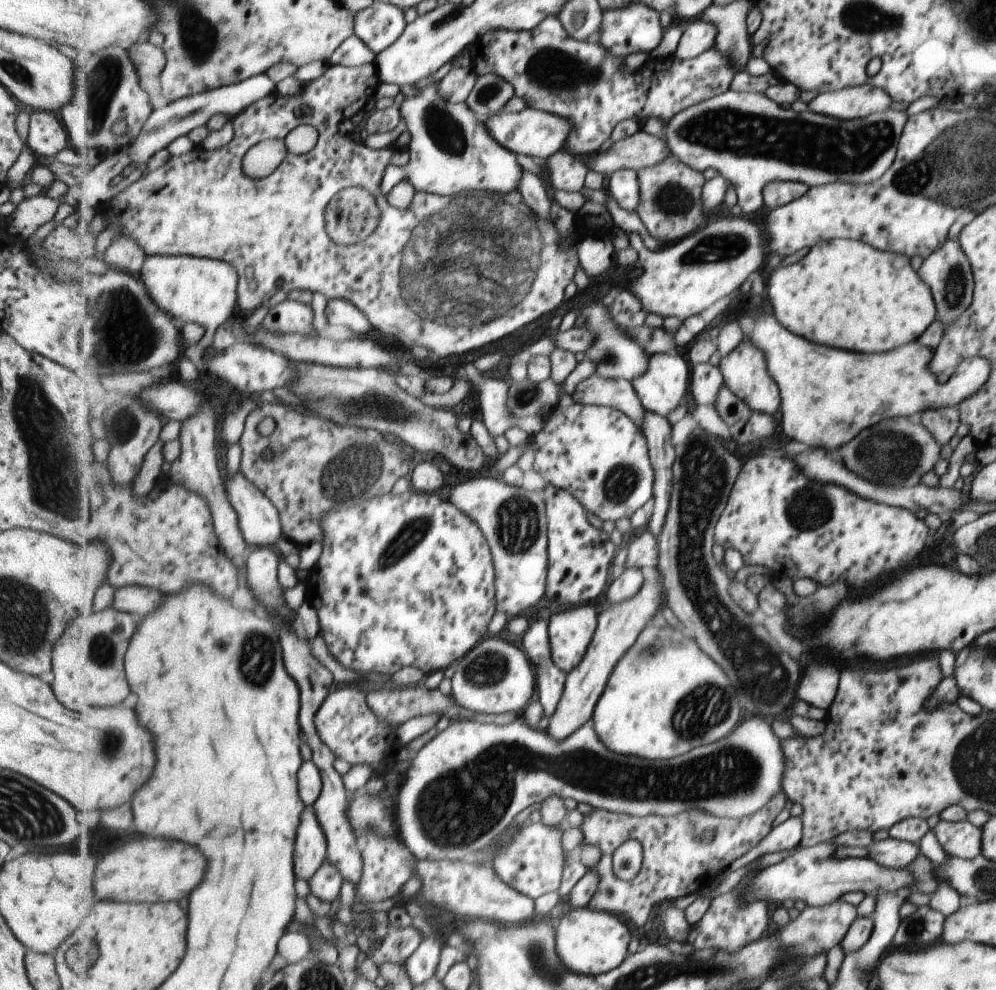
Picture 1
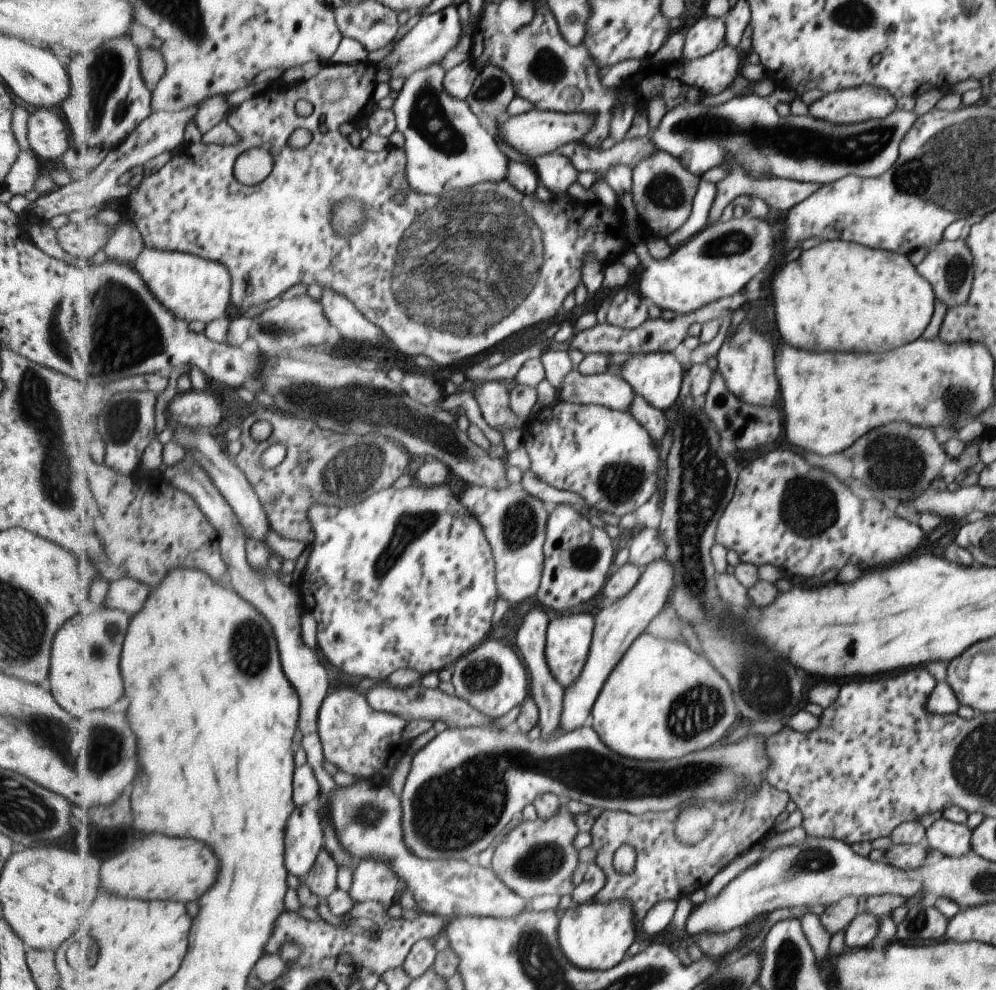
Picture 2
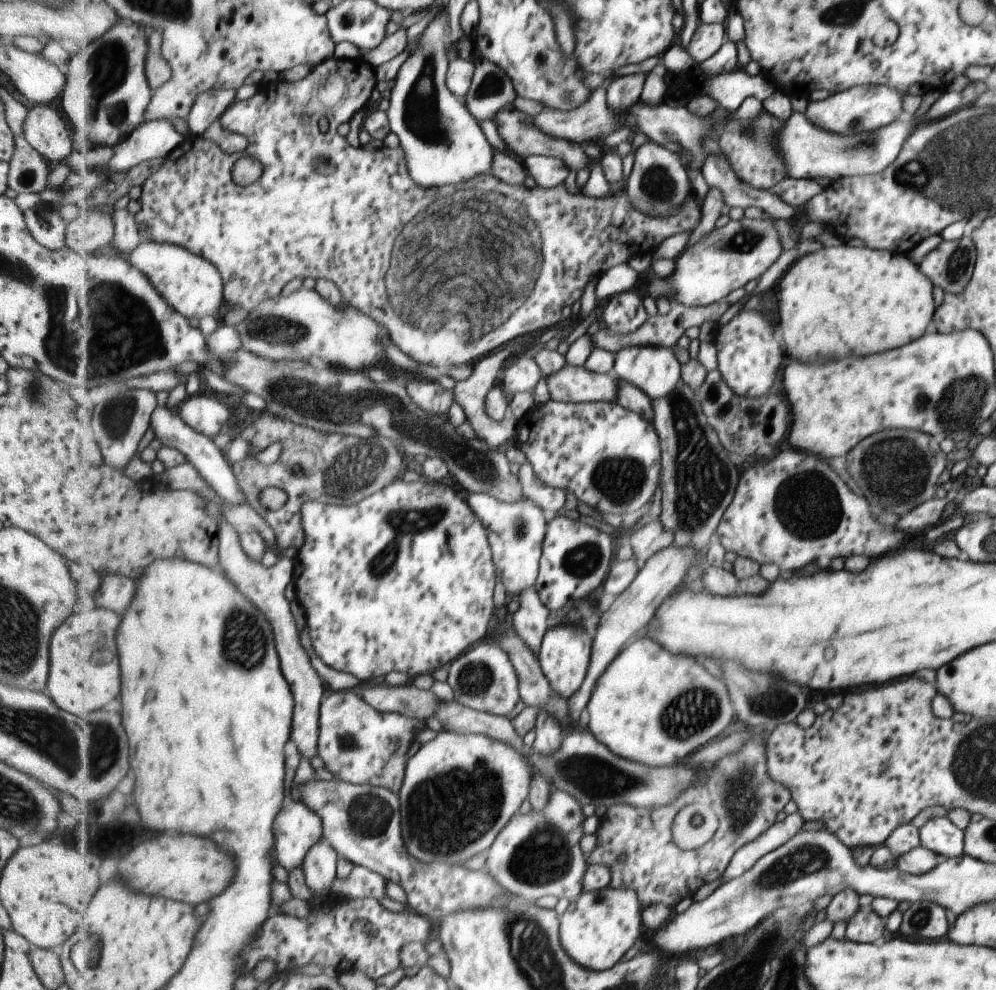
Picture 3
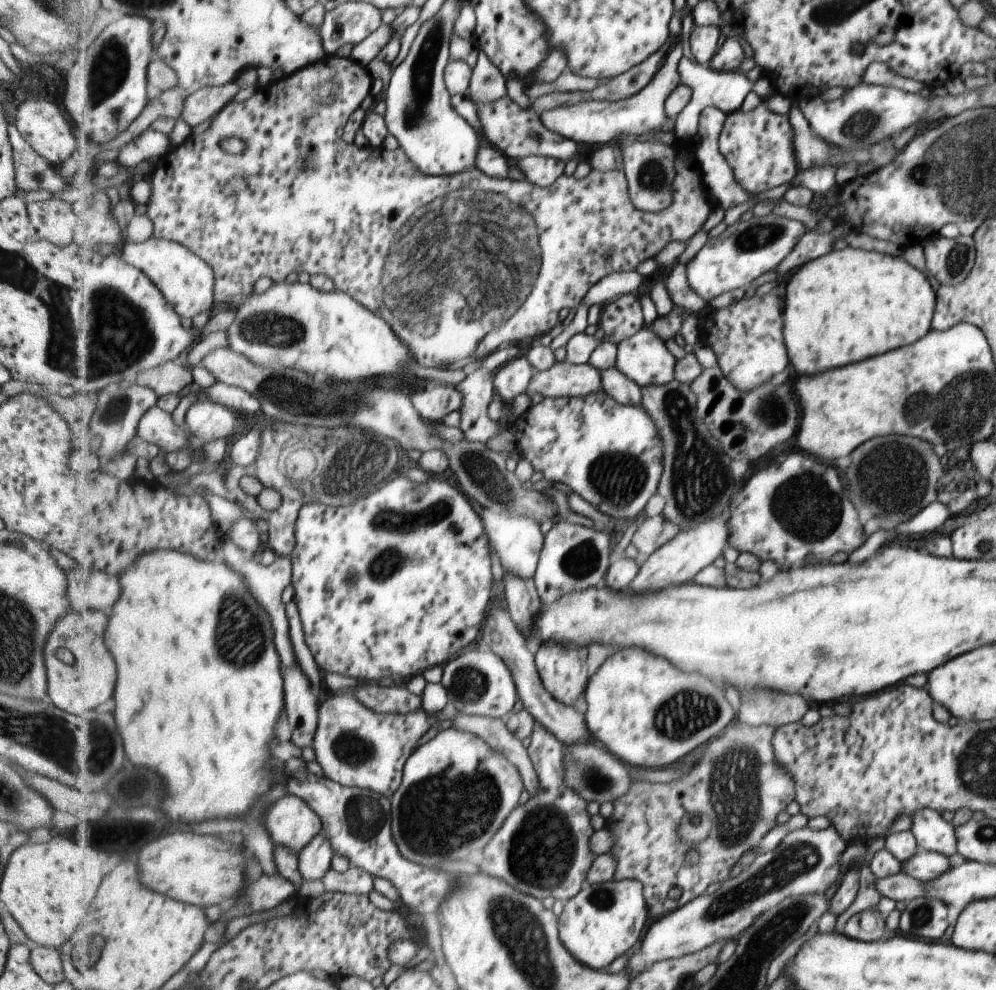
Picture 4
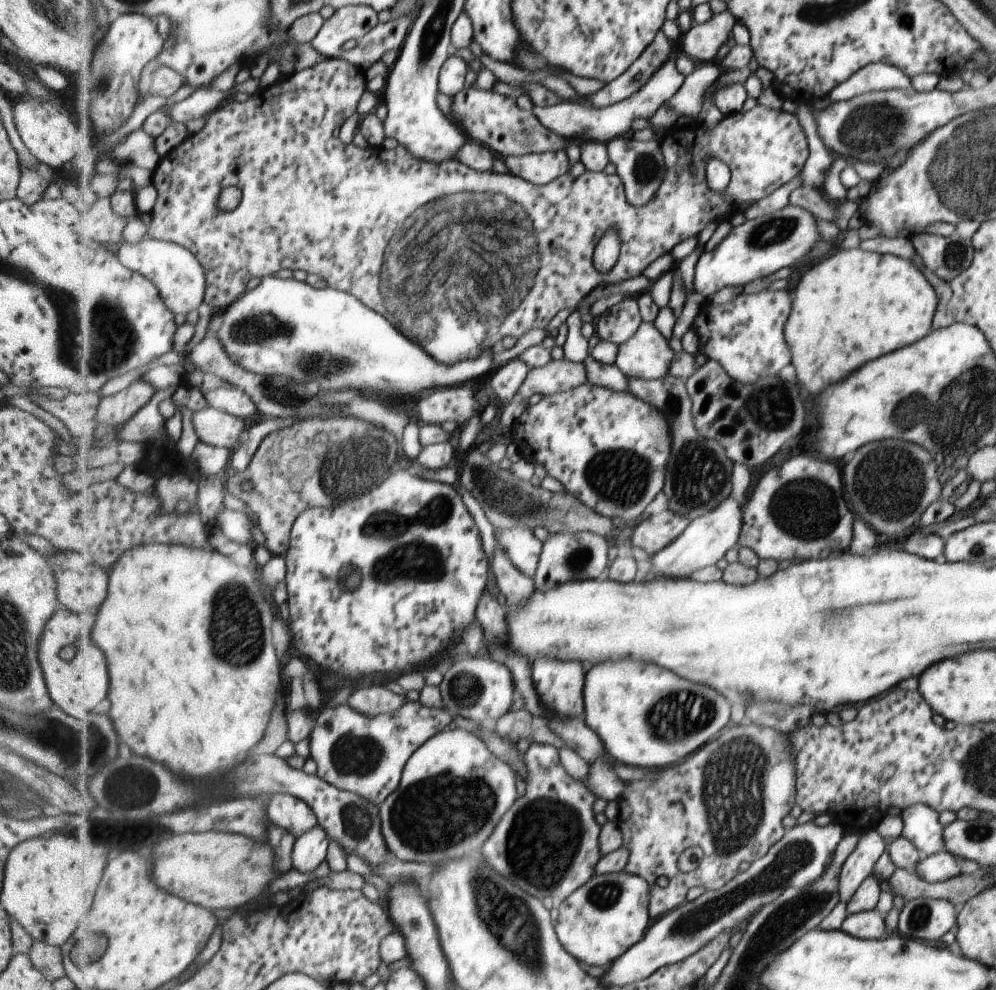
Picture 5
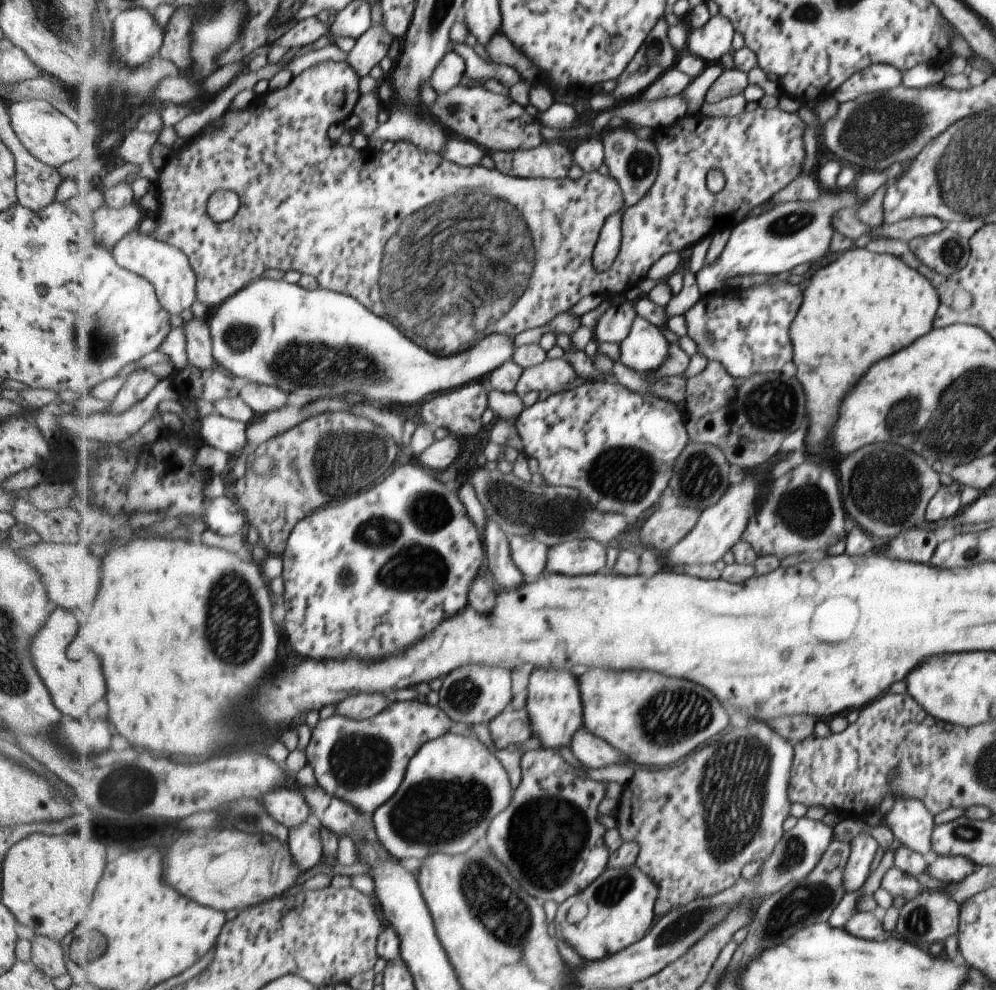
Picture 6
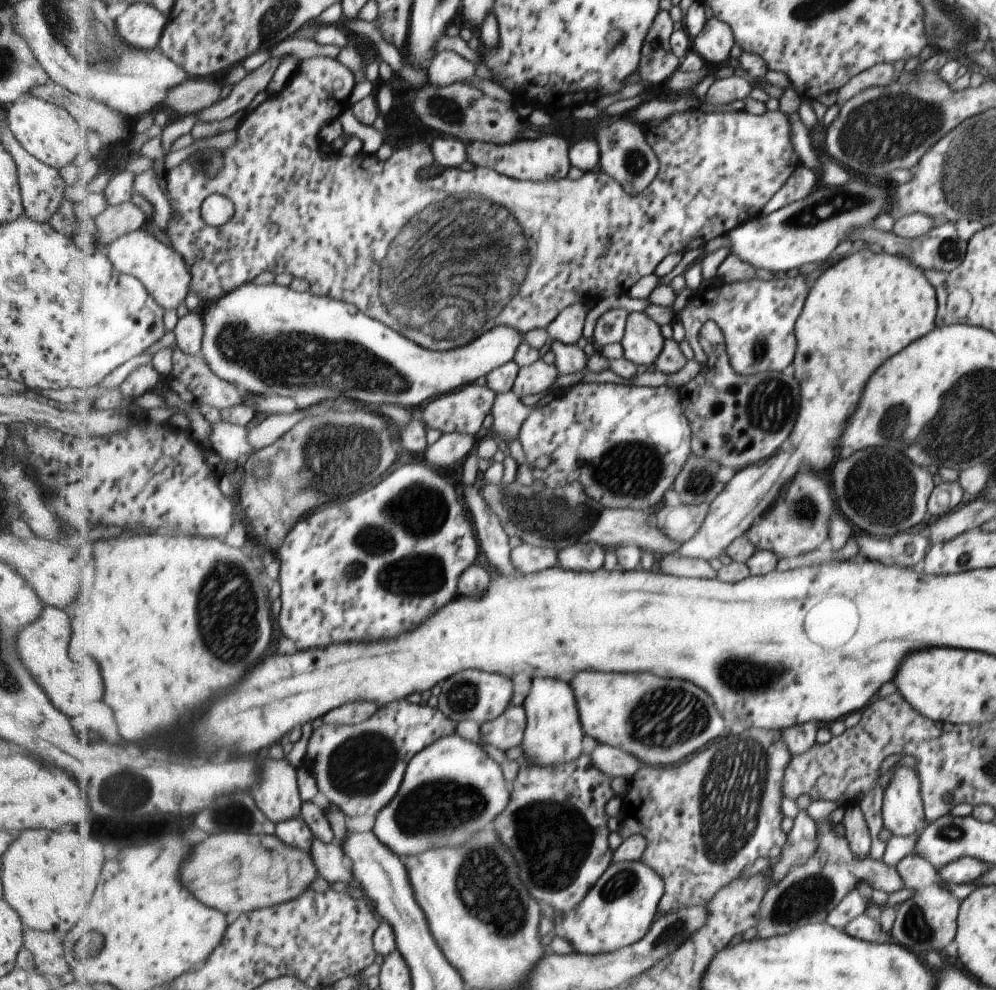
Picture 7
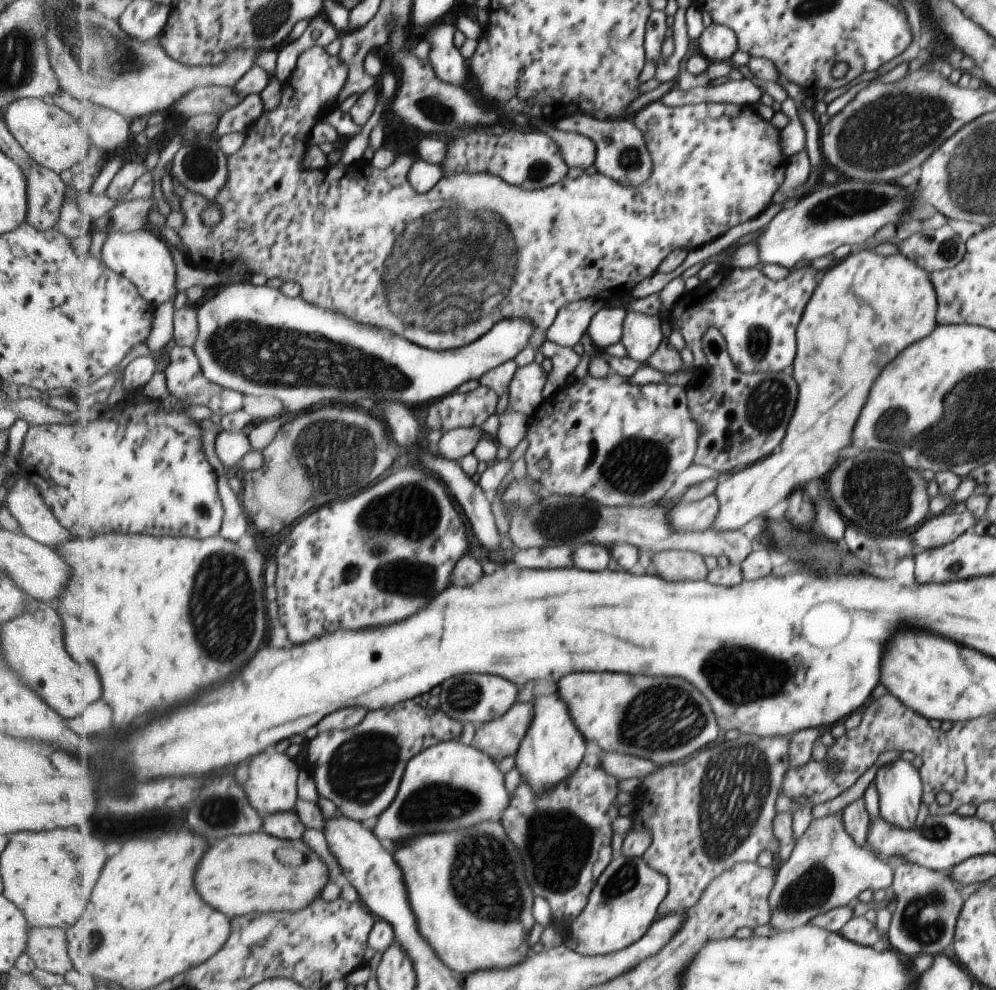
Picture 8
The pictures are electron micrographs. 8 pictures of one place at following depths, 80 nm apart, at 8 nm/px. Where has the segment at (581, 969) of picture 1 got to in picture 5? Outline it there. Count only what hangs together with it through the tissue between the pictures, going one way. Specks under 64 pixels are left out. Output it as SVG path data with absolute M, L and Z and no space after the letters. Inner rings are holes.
M627 871L595 875L581 889L577 889L565 901L557 903L559 916L556 920L556 930L559 940L576 959L593 966L609 966L617 961L632 946L638 944L646 936L652 914L649 914L651 904L651 885L646 878Z

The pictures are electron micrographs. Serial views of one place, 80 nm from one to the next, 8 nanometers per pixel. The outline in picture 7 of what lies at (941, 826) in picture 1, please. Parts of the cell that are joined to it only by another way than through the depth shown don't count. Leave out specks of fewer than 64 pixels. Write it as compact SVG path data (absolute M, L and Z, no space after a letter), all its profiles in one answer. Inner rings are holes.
M897 766L891 774L889 784L882 790L882 823L892 836L921 836L927 822L919 786L916 770Z

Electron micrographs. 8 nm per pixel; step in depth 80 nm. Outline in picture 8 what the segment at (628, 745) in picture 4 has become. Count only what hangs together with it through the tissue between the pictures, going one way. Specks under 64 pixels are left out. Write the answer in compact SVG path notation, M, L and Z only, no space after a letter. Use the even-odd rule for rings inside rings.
M579 672L569 674L557 686L587 742L599 745L604 754L625 752L665 767L713 744L721 734L709 700L683 678Z

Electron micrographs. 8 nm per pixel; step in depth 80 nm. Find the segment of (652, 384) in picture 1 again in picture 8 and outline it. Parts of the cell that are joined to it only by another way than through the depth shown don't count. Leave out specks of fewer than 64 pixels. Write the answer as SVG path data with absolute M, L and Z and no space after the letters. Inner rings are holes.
M629 311L624 320L623 344L632 359L647 364L648 358L658 351L662 344L662 319L658 315Z

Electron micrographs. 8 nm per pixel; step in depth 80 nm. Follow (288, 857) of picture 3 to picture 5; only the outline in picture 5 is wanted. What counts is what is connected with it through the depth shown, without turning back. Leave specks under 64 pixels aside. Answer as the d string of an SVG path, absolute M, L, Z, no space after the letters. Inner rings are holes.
M287 793L274 794L271 802L269 802L267 812L269 812L269 820L273 820L277 826L281 826L286 831L291 831L297 838L308 833L308 830L313 829L314 826L319 825L317 815L309 804L301 798Z

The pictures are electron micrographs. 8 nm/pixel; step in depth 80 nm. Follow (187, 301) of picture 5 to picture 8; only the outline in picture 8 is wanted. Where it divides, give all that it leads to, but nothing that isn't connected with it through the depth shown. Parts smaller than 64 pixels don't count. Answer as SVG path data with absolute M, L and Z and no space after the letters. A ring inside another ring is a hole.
M152 227L135 232L97 233L89 246L96 248L103 262L138 286L138 291L154 306L173 301L177 292L177 266L169 245Z

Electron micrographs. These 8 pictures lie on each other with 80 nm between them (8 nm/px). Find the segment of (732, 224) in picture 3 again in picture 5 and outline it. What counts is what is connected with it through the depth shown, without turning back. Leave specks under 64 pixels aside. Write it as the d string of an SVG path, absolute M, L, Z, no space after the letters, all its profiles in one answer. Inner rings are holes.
M787 203L779 210L764 213L751 220L739 220L711 251L704 252L696 266L694 285L705 298L727 286L742 286L785 268L794 266L822 240L816 218L807 209Z

